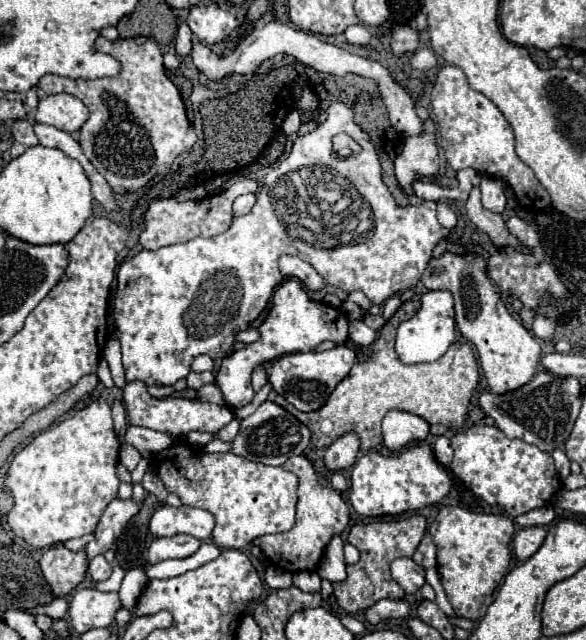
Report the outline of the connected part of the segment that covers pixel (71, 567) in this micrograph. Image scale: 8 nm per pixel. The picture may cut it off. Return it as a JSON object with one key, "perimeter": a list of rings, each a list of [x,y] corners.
{"perimeter":[[[63,544],[45,550],[39,560],[43,582],[51,590],[53,598],[71,594],[85,580],[87,566],[89,560],[85,548],[71,552]]]}

